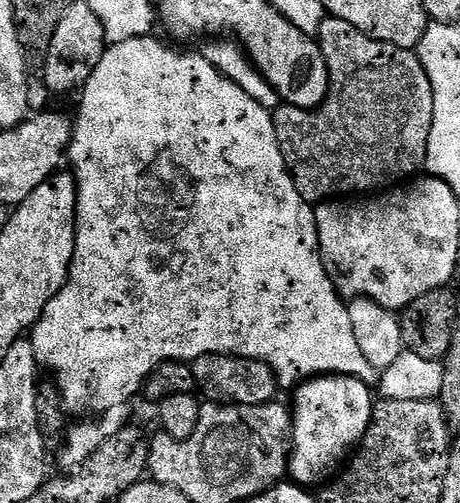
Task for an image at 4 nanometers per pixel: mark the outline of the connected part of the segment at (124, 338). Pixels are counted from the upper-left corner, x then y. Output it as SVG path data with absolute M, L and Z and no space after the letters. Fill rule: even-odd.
M147 36L138 39L126 40L124 43L107 45L104 56L100 64L92 72L92 76L86 81L85 86L80 91L82 99L78 102L78 119L75 117L72 122L72 133L70 135L70 149L68 151L68 166L74 176L74 183L78 189L78 203L74 213L74 259L70 265L70 275L66 278L66 283L62 285L62 290L49 302L44 308L44 312L38 317L38 322L34 329L29 331L28 340L34 345L36 360L39 367L51 370L53 381L56 383L58 390L62 393L63 407L71 415L82 414L78 416L97 416L108 412L108 408L116 408L116 404L125 402L133 403L134 397L143 393L146 377L160 365L161 362L184 362L190 364L194 359L202 357L205 354L230 354L232 357L247 358L249 361L263 362L270 366L271 372L277 378L277 385L287 390L293 391L302 385L307 378L316 378L323 374L343 374L352 376L356 380L367 384L374 384L379 381L380 374L368 364L368 360L360 352L356 345L356 335L352 332L352 316L350 315L349 305L344 301L337 288L332 284L328 272L322 263L322 257L318 251L318 233L316 232L316 216L314 215L314 206L306 202L296 192L296 184L292 176L286 170L284 156L280 152L280 144L276 140L276 128L274 127L274 115L271 111L265 110L244 88L232 84L232 80L225 78L214 65L212 65L205 56L205 53L198 54L181 54L178 50L173 50L170 46L165 46L162 42L157 42L154 36Z

